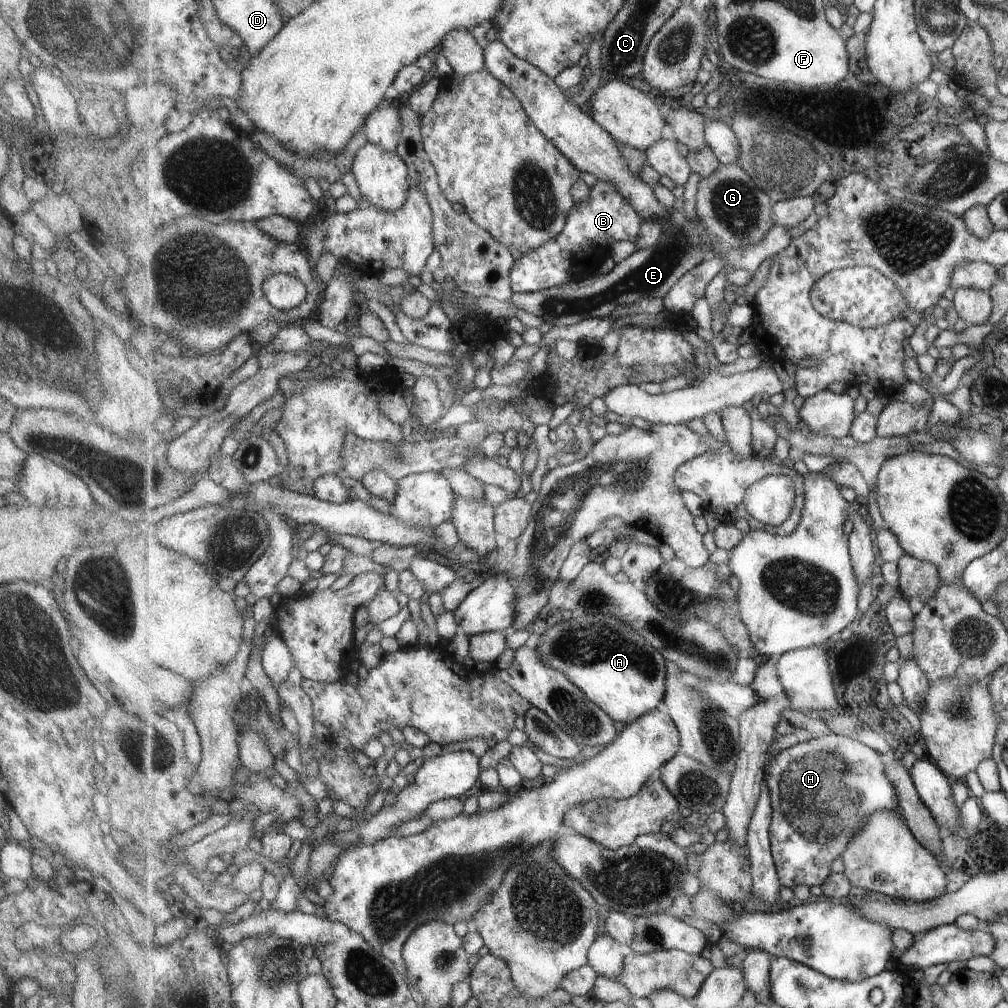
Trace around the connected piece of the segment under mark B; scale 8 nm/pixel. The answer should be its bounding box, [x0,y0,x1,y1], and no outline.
[508,181,644,293]

